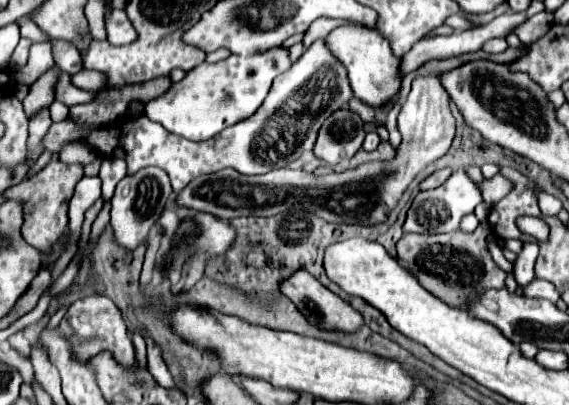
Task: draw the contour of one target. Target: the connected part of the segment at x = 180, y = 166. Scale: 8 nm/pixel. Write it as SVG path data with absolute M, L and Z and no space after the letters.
M315 39L289 71L281 73L273 81L265 103L253 117L231 125L207 141L189 141L171 135L167 129L155 121L149 121L145 115L137 119L125 115L119 121L101 127L83 127L71 119L53 123L41 145L43 151L51 151L53 157L57 157L67 143L83 141L91 145L101 157L123 157L131 175L143 167L161 167L169 173L173 191L181 193L199 175L215 173L227 167L239 171L241 175L263 175L273 169L289 167L291 161L301 157L301 153L313 149L323 121L331 113L347 107L351 97L353 91L345 67L329 51L325 39Z

